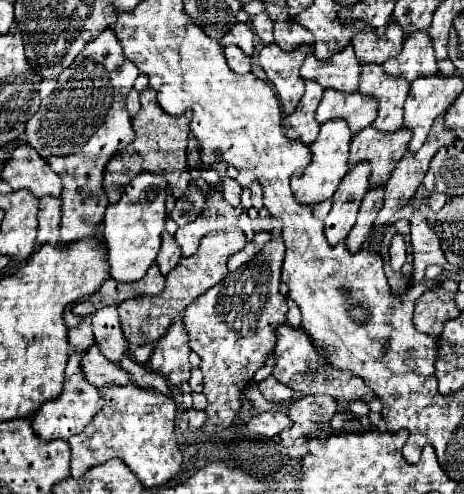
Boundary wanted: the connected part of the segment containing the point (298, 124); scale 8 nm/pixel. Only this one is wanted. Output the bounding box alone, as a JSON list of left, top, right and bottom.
[282,80,324,144]

